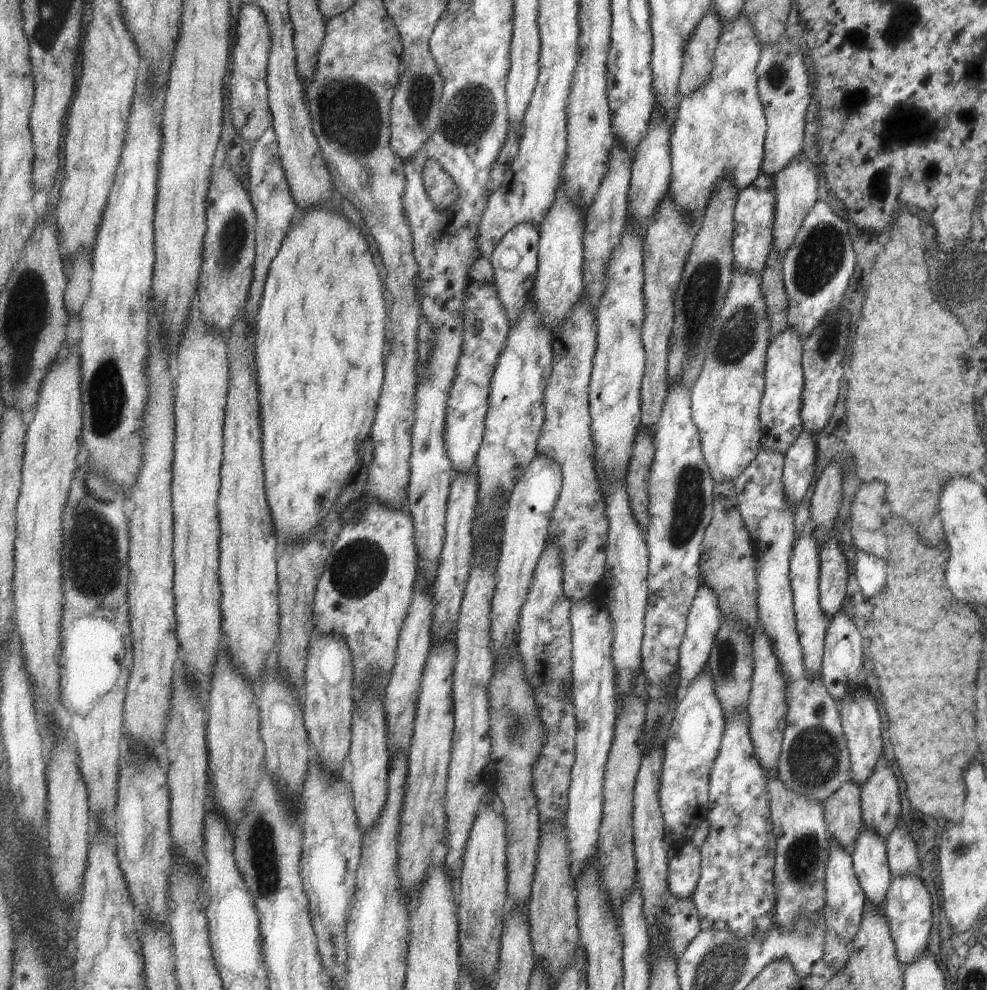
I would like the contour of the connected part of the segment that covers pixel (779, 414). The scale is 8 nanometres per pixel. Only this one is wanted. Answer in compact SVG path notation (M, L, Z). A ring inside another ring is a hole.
M786 328L771 339L766 346L766 363L764 364L764 389L758 408L760 424L760 446L764 451L784 452L797 440L802 431L799 418L800 396L803 386L801 368L802 344L793 329Z

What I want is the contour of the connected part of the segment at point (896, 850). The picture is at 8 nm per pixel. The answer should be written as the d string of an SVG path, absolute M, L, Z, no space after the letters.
M901 823L888 834L884 843L886 863L891 877L918 875L919 861L916 846L908 830Z

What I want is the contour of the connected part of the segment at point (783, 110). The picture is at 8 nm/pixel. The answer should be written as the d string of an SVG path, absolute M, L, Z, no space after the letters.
M784 37L775 46L760 50L757 64L758 99L766 120L760 174L774 178L790 160L799 156L803 144L803 116L810 96L811 78L804 50L798 42Z

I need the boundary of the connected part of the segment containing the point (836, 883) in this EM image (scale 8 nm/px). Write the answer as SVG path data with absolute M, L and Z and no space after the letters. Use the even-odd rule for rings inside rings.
M829 840L828 857L824 862L824 905L822 919L825 925L821 960L831 969L841 969L849 958L852 942L862 919L864 896L853 872L850 854Z

